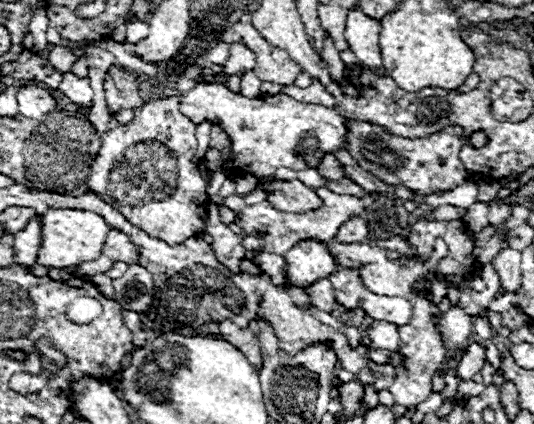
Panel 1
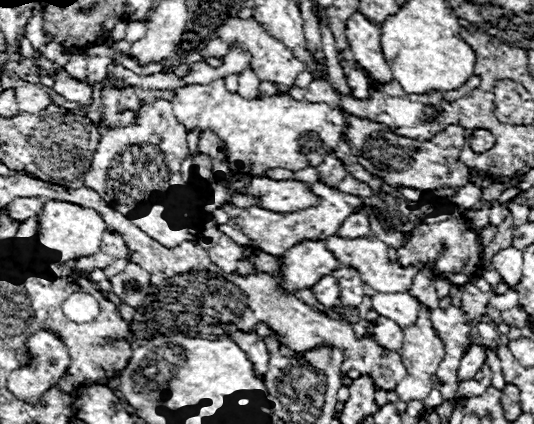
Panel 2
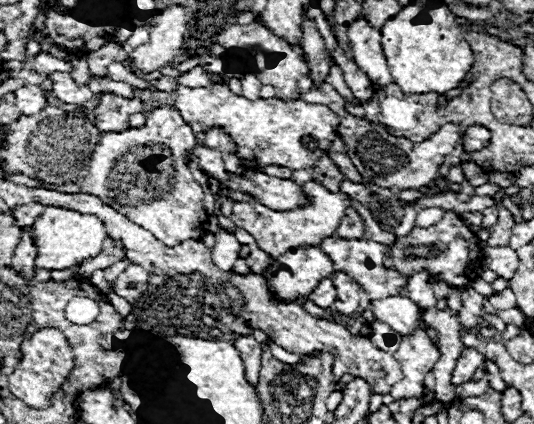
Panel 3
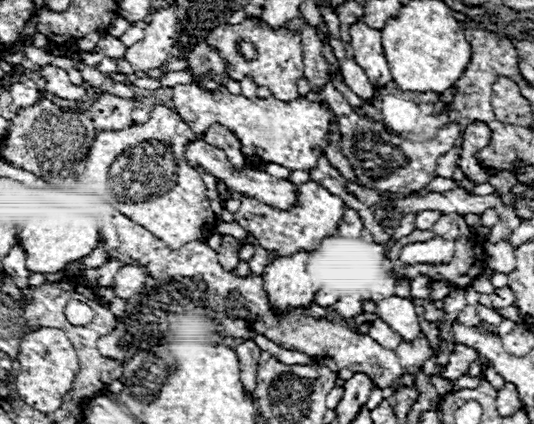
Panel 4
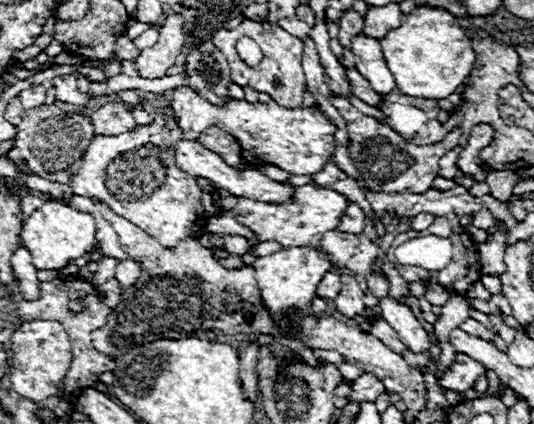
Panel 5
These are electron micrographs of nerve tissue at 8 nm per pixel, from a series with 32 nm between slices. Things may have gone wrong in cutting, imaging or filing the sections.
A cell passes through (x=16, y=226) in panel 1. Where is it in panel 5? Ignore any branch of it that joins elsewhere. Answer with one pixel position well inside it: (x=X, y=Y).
(x=31, y=204)

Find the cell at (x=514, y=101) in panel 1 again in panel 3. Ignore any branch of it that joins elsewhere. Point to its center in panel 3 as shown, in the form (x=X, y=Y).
(x=509, y=105)

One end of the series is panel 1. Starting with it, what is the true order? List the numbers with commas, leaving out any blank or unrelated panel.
1, 2, 3, 4, 5

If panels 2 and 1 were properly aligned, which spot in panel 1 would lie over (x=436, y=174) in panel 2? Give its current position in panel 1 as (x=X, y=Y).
(x=431, y=174)

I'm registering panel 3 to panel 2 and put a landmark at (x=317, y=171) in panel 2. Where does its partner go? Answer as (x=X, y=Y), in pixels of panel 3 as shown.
(x=315, y=172)

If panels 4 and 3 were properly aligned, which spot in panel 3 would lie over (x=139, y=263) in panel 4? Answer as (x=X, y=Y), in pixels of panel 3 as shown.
(x=140, y=262)

